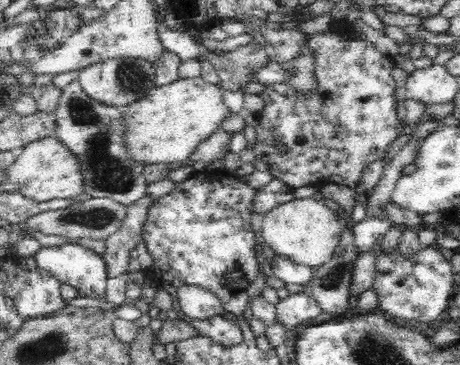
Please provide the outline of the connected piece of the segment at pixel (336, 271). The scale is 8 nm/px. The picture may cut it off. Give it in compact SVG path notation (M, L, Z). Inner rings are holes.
M341 226L341 240L338 242L335 256L325 266L317 270L310 280L309 296L315 299L321 312L341 318L349 306L349 279L354 268L355 245L353 245L352 228Z

